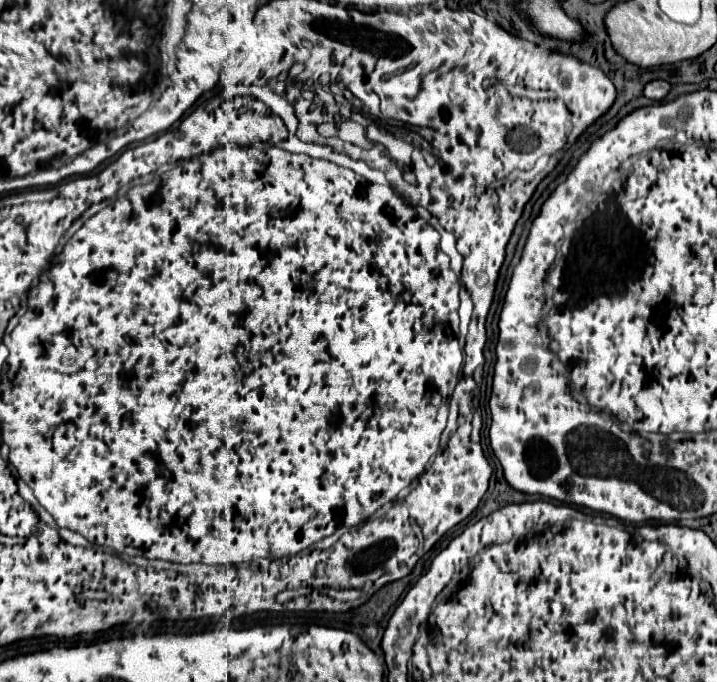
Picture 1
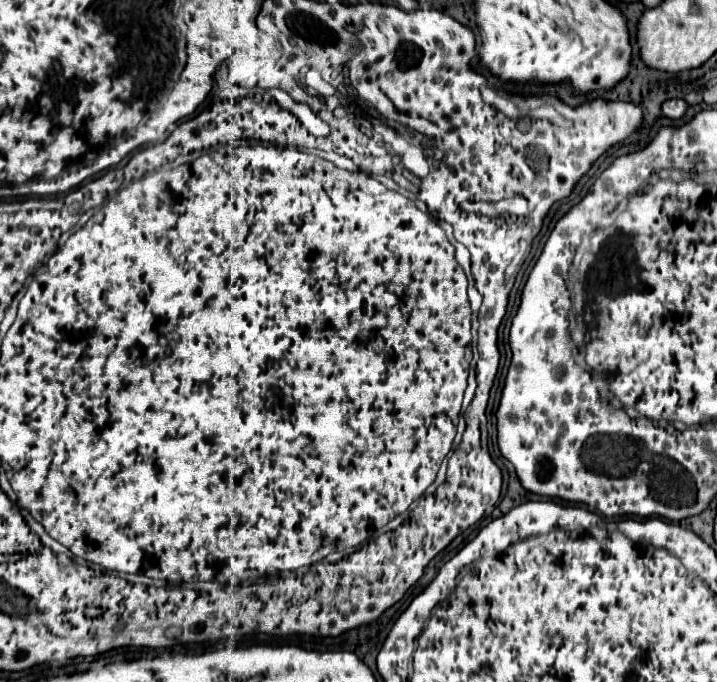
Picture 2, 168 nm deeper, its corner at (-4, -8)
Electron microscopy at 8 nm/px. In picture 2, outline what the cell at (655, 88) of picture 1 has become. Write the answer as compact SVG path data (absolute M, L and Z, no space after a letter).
M673 98L673 100L663 102L661 110L663 110L663 116L667 116L667 118L671 118L671 120L679 120L679 118L685 114L685 110L687 110L687 102Z

